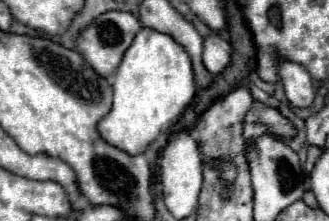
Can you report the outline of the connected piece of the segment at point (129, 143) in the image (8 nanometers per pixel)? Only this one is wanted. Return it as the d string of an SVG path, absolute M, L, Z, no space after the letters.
M142 28L116 70L112 90L114 102L110 112L98 122L98 134L104 142L130 156L144 154L160 132L172 126L192 102L196 86L190 56L168 34Z

